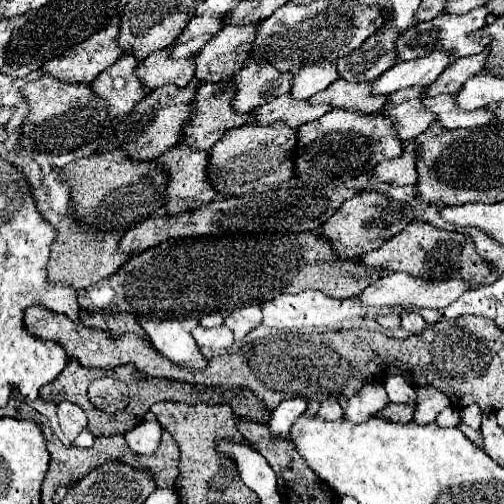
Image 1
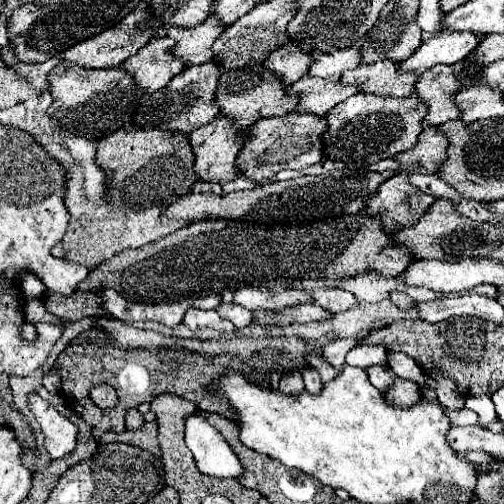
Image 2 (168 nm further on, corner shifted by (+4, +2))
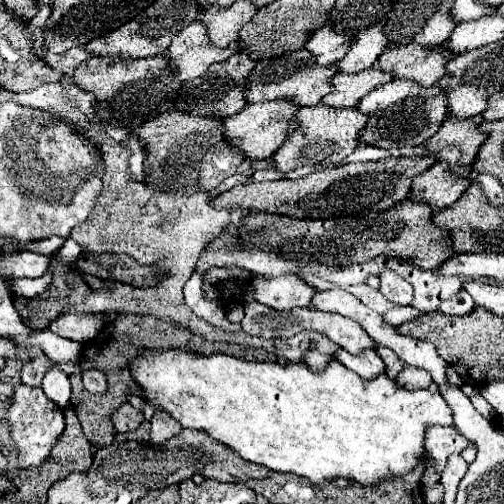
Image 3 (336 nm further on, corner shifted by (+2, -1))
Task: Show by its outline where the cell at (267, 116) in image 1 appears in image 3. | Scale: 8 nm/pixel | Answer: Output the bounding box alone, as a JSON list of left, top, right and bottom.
[322,68,394,106]

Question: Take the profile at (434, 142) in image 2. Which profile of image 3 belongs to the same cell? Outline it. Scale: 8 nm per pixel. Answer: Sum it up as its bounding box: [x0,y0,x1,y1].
[426,116,486,164]

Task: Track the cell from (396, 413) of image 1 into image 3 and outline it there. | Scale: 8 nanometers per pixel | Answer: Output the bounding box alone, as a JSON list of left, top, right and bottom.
[396,366,432,390]

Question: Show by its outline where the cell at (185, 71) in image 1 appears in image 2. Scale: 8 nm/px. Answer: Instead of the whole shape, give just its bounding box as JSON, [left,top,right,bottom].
[160,19,224,69]

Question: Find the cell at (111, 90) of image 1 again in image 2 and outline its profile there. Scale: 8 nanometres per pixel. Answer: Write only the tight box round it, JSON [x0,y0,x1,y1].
[122,37,184,91]

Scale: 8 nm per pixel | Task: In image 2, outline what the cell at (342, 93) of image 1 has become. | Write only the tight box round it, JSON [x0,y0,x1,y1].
[340,61,416,97]

